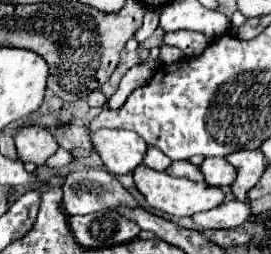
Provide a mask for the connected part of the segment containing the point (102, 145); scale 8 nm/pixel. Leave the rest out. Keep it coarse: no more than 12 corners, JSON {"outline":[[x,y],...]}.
{"outline":[[101,129],[91,143],[113,175],[131,173],[147,153],[137,133]]}

